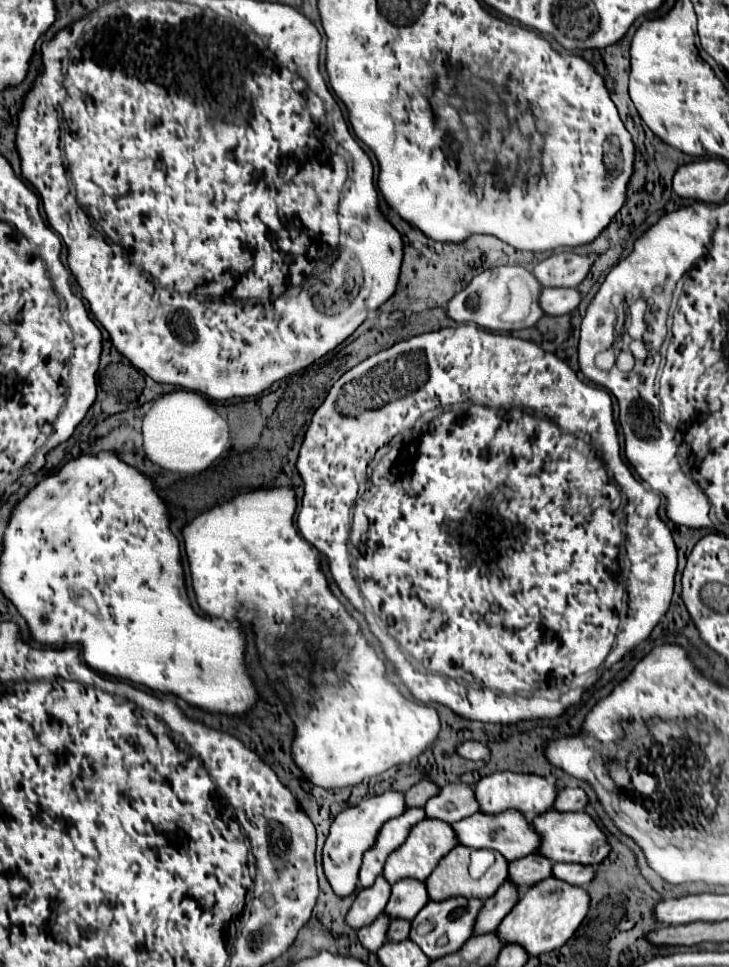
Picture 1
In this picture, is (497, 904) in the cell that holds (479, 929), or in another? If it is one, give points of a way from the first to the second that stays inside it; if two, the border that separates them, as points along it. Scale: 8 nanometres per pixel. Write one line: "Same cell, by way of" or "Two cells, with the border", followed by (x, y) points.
Same cell, by way of (491, 917)

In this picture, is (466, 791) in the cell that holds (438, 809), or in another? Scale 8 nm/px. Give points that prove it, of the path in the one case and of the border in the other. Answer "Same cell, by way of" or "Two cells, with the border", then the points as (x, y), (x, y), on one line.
Same cell, by way of (433, 806)

